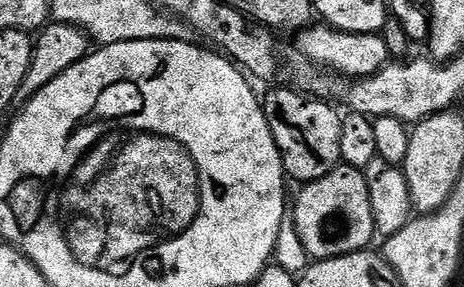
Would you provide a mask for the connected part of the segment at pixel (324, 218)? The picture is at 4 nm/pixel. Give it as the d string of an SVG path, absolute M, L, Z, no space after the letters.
M342 163L329 175L306 182L293 197L293 218L297 235L308 256L315 261L328 261L350 253L361 253L376 236L373 207L369 207L369 183L362 169Z

